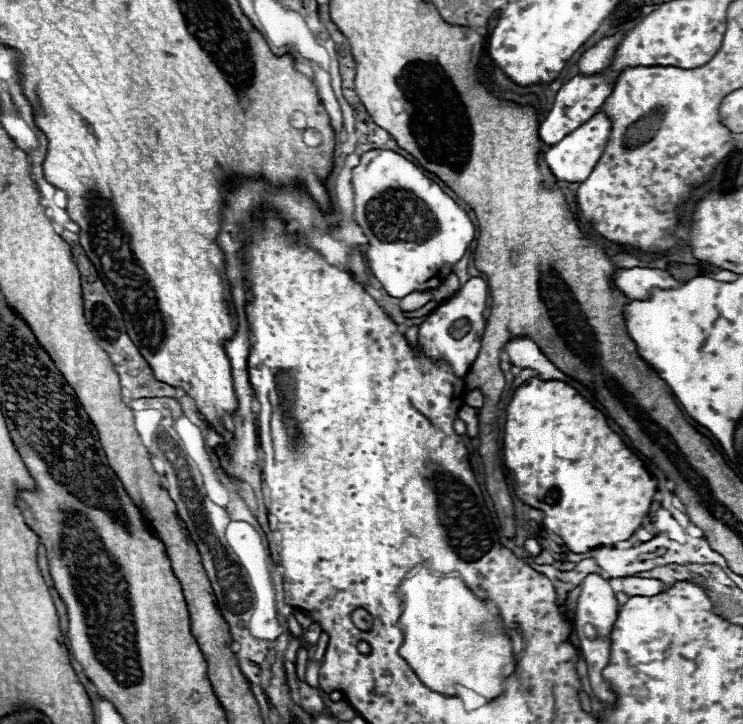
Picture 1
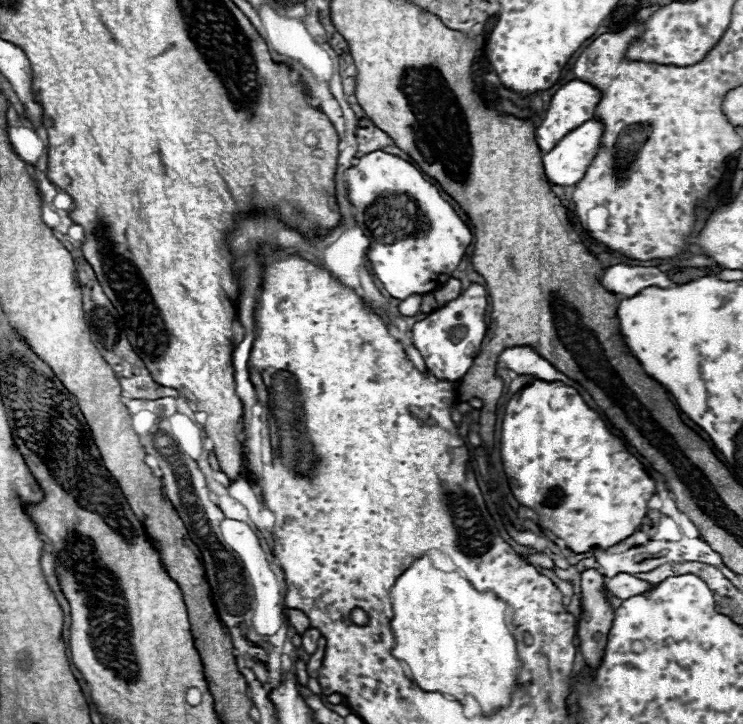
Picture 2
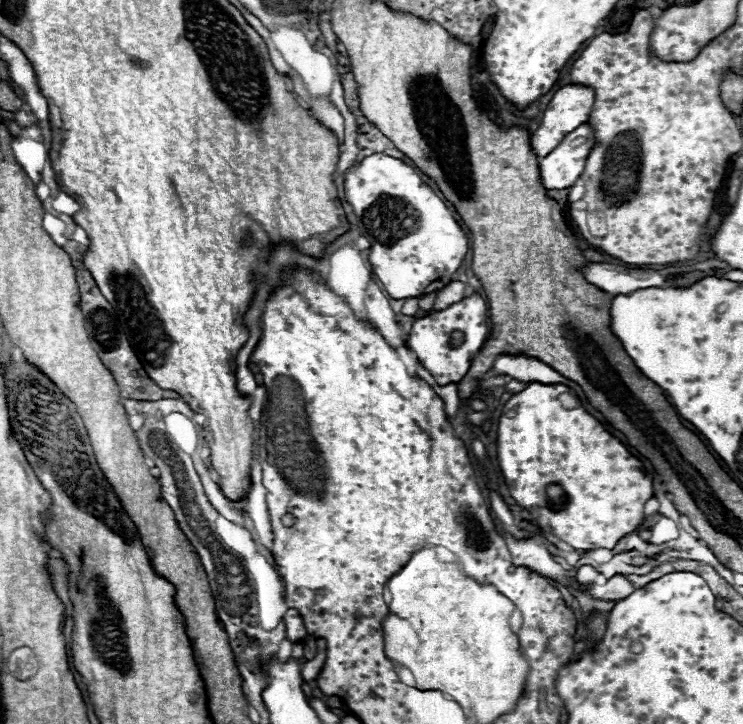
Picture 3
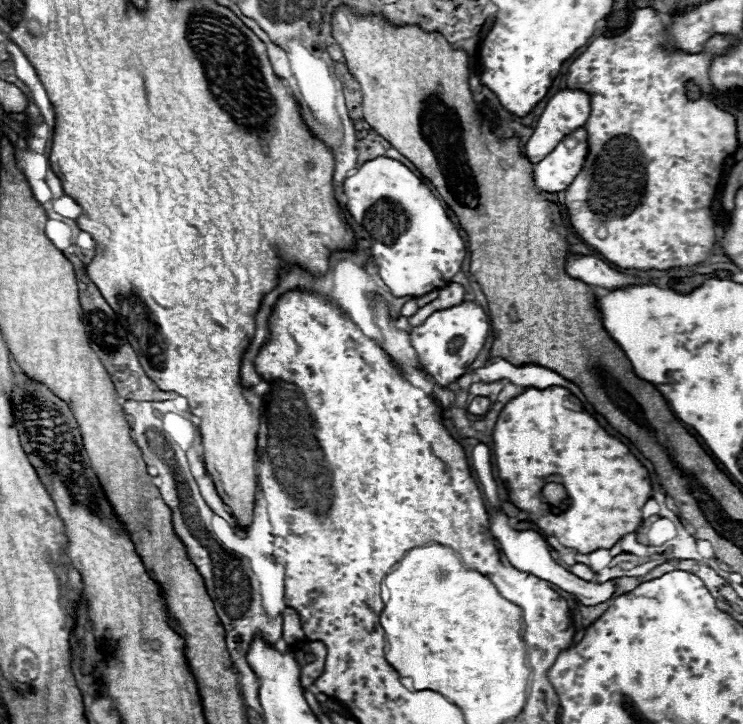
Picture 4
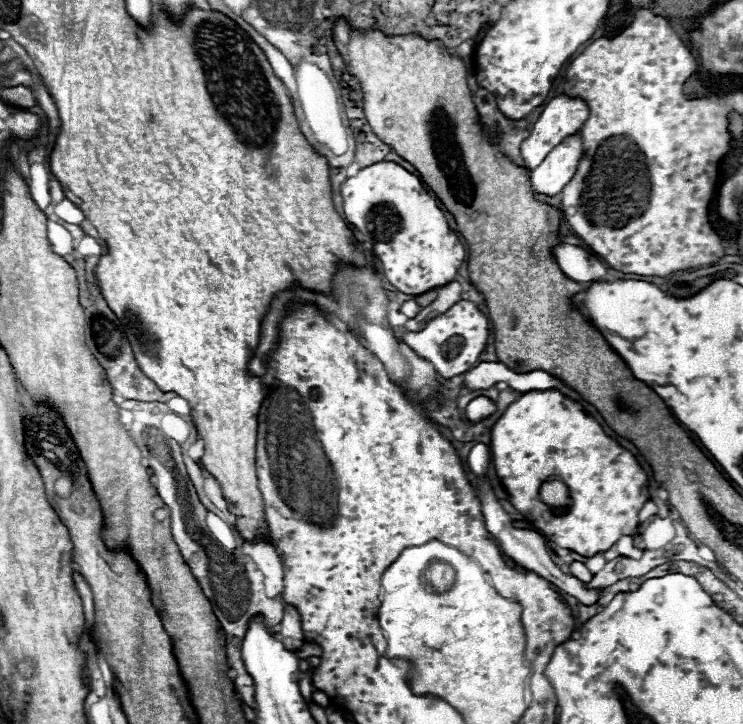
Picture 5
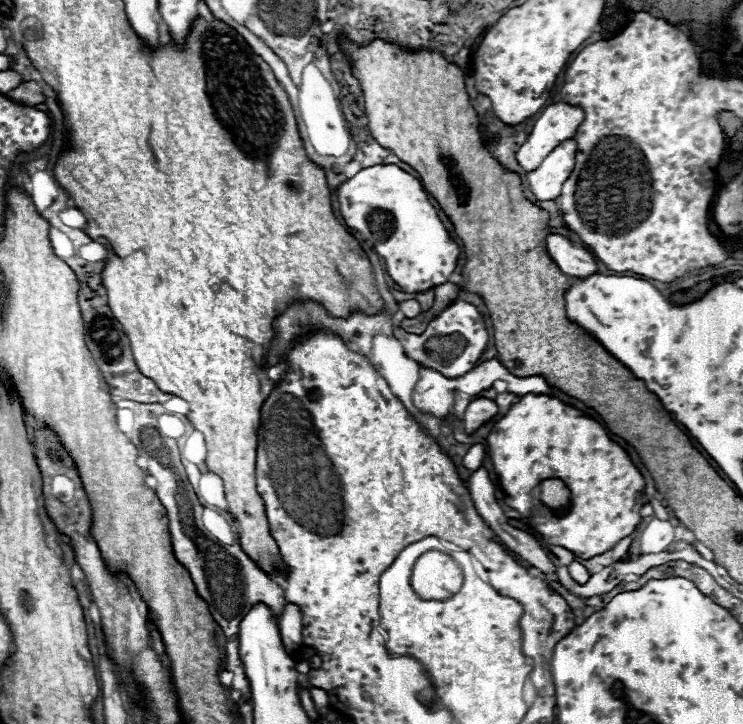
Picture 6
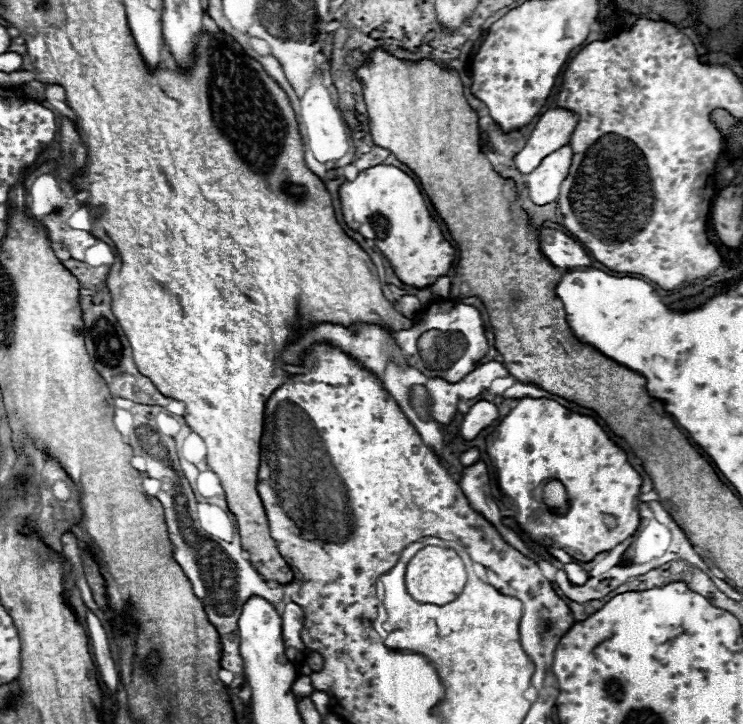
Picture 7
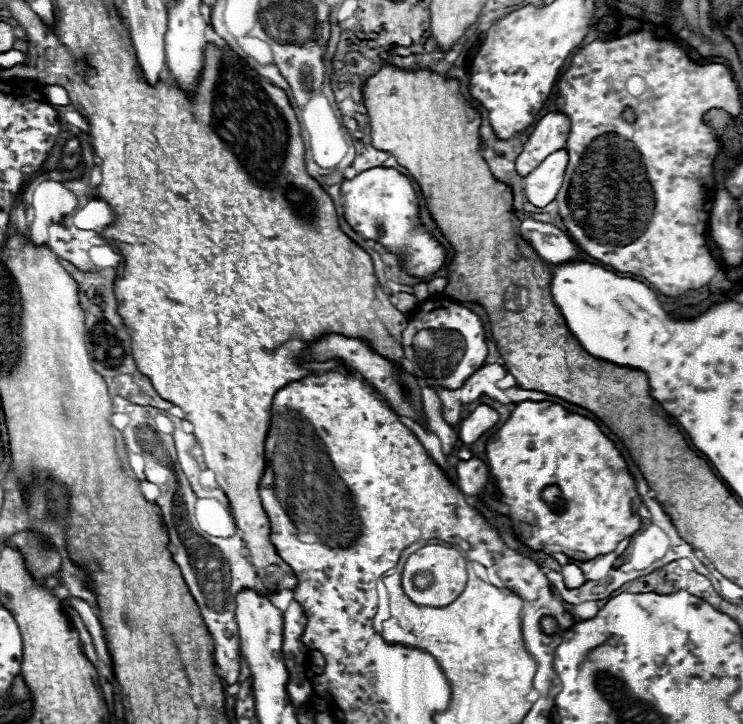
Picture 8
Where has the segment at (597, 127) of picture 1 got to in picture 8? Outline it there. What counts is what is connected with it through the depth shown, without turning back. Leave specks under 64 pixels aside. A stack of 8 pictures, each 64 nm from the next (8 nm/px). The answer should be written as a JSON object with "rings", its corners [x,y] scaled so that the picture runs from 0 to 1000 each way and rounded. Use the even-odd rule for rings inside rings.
{"rings":[[[756,204],[743,210],[735,221],[727,224],[724,232],[719,232],[711,243],[705,243],[705,268],[713,282],[732,287],[748,273],[759,249],[762,227],[764,210]]]}

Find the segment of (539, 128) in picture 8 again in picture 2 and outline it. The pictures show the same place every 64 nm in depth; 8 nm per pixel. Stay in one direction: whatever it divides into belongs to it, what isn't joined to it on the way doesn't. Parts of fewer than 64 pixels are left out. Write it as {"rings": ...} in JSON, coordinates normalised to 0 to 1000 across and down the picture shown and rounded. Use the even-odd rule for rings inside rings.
{"rings":[[[783,110],[759,116],[740,141],[729,171],[721,177],[721,199],[732,210],[740,210],[764,182],[799,163],[808,124]]]}

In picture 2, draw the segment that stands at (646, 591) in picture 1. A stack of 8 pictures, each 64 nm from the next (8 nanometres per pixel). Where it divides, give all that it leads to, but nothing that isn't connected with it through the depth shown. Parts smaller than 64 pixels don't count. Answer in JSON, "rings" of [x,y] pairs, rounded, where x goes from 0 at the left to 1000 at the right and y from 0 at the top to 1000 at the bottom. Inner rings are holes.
{"rings":[[[829,793],[826,798],[821,798],[816,807],[813,807],[813,815],[818,823],[826,823],[826,826],[837,826],[843,829],[845,823],[856,823],[861,818],[869,818],[875,815],[878,807],[867,804],[867,801],[859,801],[848,793]]]}

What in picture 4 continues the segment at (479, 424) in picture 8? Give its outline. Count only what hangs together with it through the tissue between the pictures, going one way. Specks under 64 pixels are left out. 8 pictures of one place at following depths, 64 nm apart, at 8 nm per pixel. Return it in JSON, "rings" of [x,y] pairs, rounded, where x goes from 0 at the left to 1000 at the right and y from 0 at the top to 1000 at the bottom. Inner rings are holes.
{"rings":[[[641,547],[633,558],[630,558],[630,572],[638,572],[638,575],[649,575],[654,569],[659,569],[662,564],[662,555],[651,547]]]}

